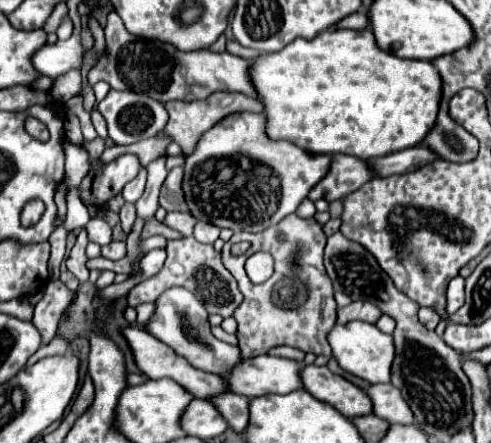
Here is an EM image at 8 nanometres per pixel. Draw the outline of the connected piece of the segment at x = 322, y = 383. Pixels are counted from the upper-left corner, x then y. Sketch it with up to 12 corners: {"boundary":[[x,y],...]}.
{"boundary":[[306,366],[304,388],[346,418],[372,414],[370,396],[328,366]]}

